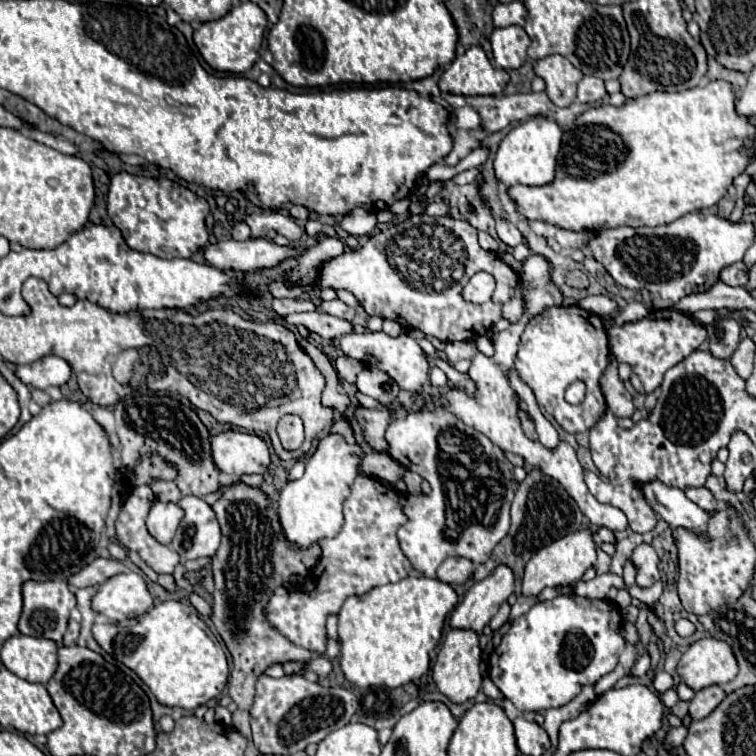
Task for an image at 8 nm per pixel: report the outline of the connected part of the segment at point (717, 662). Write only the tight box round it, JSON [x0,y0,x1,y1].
[677,639,737,691]

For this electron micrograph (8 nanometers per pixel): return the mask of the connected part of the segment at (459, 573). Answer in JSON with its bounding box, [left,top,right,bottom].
[437,557,473,583]

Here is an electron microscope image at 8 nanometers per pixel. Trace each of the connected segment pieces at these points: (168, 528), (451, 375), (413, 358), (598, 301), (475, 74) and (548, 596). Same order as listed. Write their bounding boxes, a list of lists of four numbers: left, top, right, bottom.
[[147,501,183,545],[433,357,475,395],[339,333,429,393],[579,295,617,319],[439,45,509,95],[537,586,574,601]]

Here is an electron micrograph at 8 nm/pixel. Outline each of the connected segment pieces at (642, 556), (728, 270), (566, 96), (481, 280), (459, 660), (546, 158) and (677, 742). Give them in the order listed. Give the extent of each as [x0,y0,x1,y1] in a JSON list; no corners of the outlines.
[[631,543,661,587],[719,263,747,285],[533,55,583,107],[461,273,495,303],[433,629,481,703],[495,117,561,185],[663,727,687,751]]

